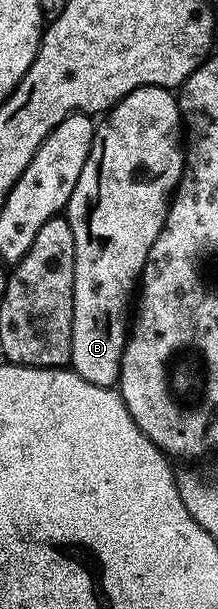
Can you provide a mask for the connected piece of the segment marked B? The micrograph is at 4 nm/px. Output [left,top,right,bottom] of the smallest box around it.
[64,88,184,388]

